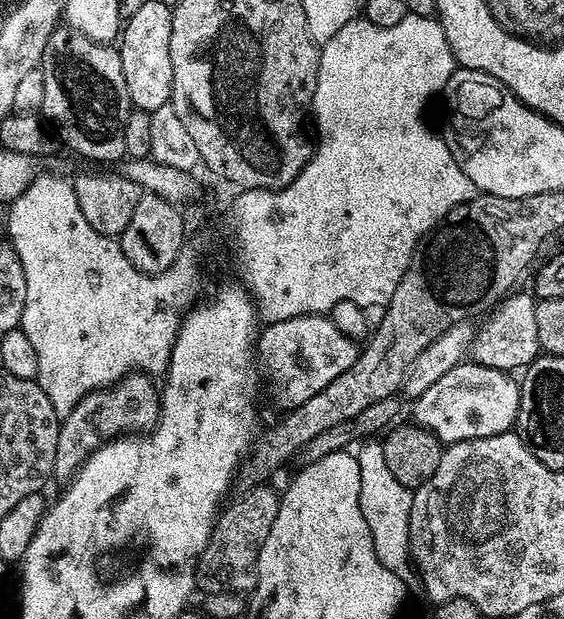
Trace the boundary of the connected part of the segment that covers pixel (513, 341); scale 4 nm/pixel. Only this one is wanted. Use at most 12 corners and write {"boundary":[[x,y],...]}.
{"boundary":[[513,292],[475,330],[475,364],[523,370],[542,350],[537,298]]}

